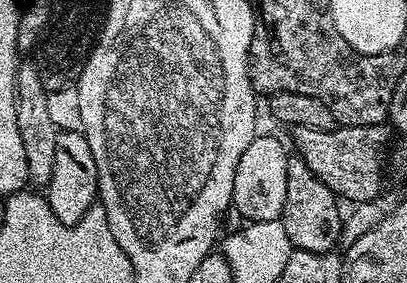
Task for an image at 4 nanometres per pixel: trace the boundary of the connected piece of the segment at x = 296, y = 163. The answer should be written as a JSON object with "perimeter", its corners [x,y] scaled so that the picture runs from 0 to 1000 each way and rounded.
{"perimeter":[[[730,548],[705,551],[708,576],[708,661],[703,664],[703,714],[693,735],[690,784],[698,816],[708,816],[708,845],[722,880],[744,880],[769,894],[806,894],[823,876],[830,834],[840,823],[840,753],[830,742],[833,700],[821,678],[747,576],[747,562]]]}

